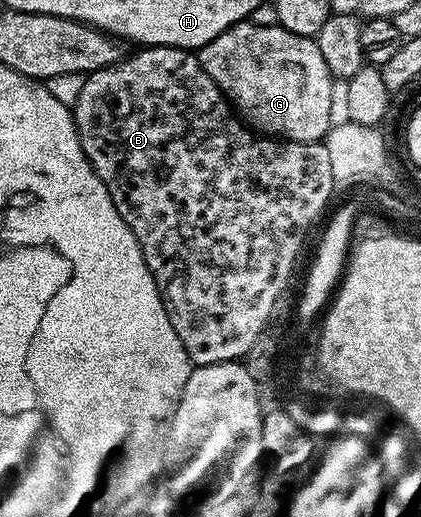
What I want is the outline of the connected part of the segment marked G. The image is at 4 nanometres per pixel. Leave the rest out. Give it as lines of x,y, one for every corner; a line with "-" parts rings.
242,22
223,30
219,38
211,38
211,42
207,42
196,53
196,57
250,129
282,141
316,144
325,140
331,129
328,119
331,88
335,78
327,70
327,62
323,62
323,54
319,54
319,46
314,37
291,33
280,24
253,25

